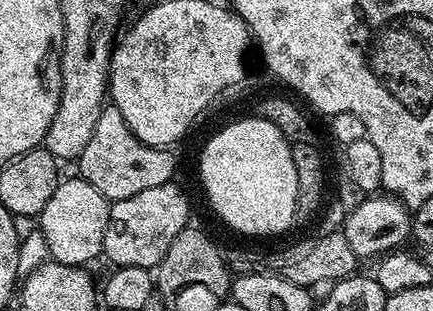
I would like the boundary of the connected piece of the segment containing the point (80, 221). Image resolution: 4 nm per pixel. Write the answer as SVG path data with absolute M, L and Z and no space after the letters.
M78 175L60 180L57 191L49 198L49 203L39 212L37 224L43 232L43 241L47 244L50 260L66 265L90 266L90 261L102 254L105 243L105 227L109 227L111 202L97 187L84 181Z

